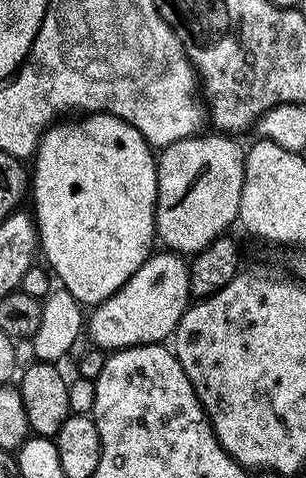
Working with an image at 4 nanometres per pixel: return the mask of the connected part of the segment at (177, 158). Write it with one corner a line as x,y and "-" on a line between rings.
193,135
185,137
183,141
176,141
173,145
163,146
162,152
158,157
158,168
156,170
156,192
158,194
156,198
156,233
165,241
169,250
175,251
180,255
195,255
200,252
201,249
208,248
217,237
221,236
225,232
224,229
233,220
237,220
240,211
240,192
244,186
244,159
246,156
245,150
240,150
240,145
236,141
231,141
231,136
228,135
216,135
220,137
200,137
201,135

